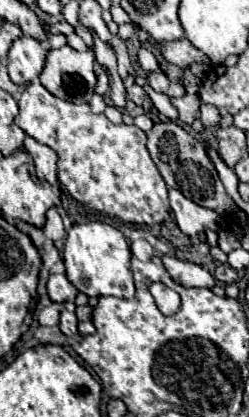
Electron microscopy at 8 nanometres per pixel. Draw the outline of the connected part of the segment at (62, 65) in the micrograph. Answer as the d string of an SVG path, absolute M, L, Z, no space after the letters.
M70 46L50 50L40 74L40 82L50 94L62 100L88 104L96 86L94 54L90 50L76 52Z

